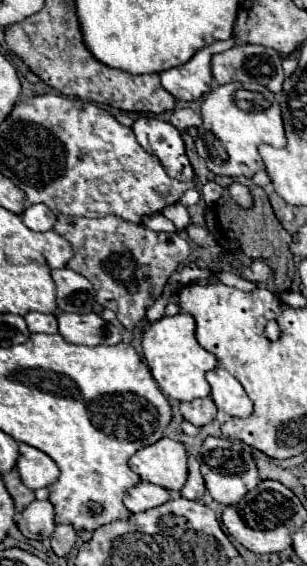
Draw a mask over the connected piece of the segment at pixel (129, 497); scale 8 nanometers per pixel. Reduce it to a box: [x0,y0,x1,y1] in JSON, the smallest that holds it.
[124,481,172,513]

